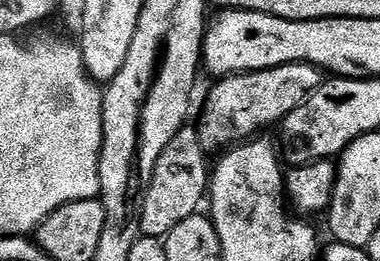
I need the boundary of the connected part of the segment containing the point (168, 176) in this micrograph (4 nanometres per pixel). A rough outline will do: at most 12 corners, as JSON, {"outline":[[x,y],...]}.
{"outline":[[186,124],[163,148],[140,233],[163,240],[207,198],[211,162]]}

